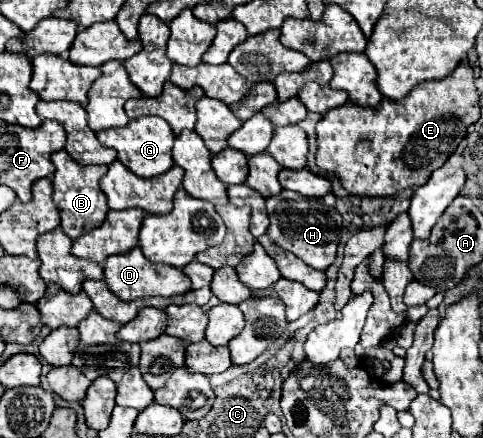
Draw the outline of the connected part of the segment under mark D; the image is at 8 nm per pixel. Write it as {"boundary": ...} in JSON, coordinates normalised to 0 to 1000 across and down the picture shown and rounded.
{"boundary":[[[286,562],[265,575],[228,584],[215,598],[215,639],[228,662],[253,685],[282,685],[294,676],[364,676],[393,662],[393,635],[373,612],[356,612],[348,603],[315,603],[311,594],[298,594],[298,580]]]}

